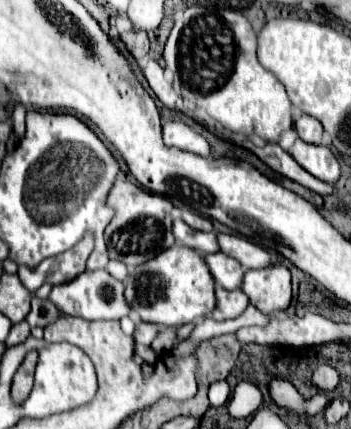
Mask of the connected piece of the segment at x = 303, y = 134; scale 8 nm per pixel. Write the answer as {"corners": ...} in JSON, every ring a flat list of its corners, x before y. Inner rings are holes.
{"corners":[[302,114,302,116,296,120,294,128,296,128,298,136,300,136,304,142,308,142,308,144,320,144,320,142,322,142,322,124,320,124,316,118]]}

